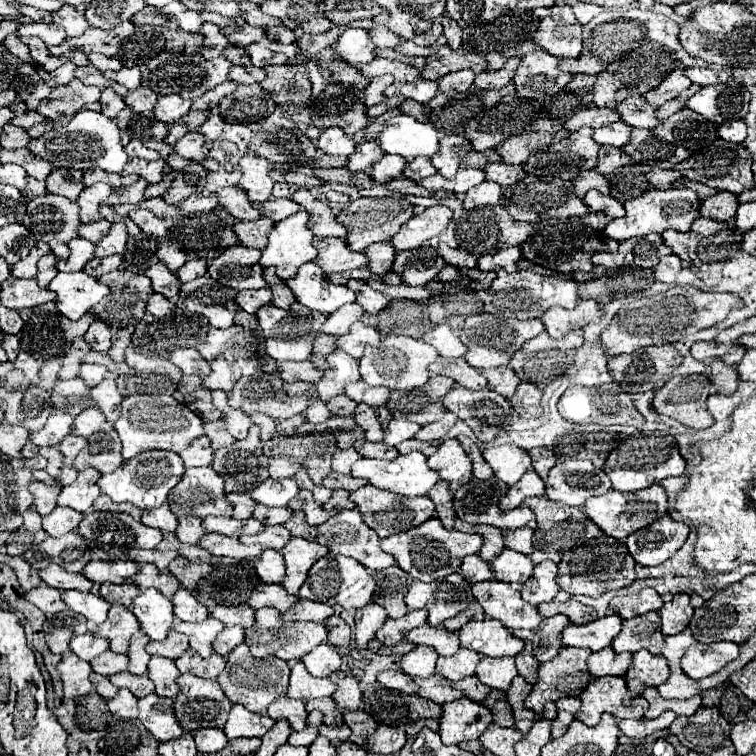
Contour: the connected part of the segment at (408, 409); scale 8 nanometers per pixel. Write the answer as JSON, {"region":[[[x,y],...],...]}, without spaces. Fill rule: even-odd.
{"region":[[[432,375],[430,383],[412,391],[392,391],[390,403],[386,407],[396,419],[414,421],[418,425],[428,425],[446,413],[442,397],[454,389],[456,381],[442,375]]]}

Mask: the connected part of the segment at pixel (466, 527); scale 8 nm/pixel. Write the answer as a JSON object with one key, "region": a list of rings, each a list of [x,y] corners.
{"region":[[[462,519],[456,521],[456,530],[468,531],[468,533],[480,533],[484,535],[486,543],[482,545],[482,551],[478,551],[478,555],[482,555],[482,559],[486,561],[492,561],[496,555],[500,555],[506,547],[504,547],[504,533],[498,529],[498,527],[492,527],[492,525],[470,525]]]}

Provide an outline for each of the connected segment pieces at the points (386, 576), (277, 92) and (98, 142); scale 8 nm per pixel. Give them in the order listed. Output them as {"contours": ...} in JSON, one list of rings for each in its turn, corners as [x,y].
{"contours":[[[[392,565],[384,571],[372,571],[372,575],[378,579],[378,591],[374,591],[374,601],[382,607],[386,607],[388,617],[402,617],[408,613],[404,595],[412,585],[410,573],[406,573],[402,567]]],[[[270,65],[266,67],[266,79],[260,85],[280,105],[304,105],[312,95],[312,81],[306,65]]],[[[78,111],[70,123],[58,125],[56,129],[44,133],[40,139],[32,139],[32,143],[28,145],[34,151],[34,155],[50,159],[56,167],[66,167],[66,169],[74,167],[88,171],[90,167],[100,167],[108,173],[122,173],[124,165],[130,159],[120,141],[120,129],[116,121],[96,111]]]]}

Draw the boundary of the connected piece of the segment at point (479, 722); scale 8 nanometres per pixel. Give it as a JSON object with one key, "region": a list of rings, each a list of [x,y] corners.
{"region":[[[468,697],[458,701],[450,701],[442,707],[440,719],[440,735],[442,743],[462,743],[470,739],[478,739],[486,727],[492,725],[492,711]]]}

